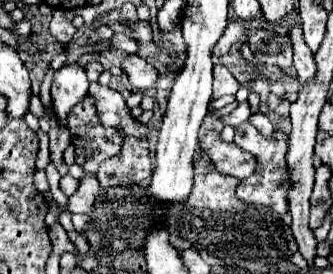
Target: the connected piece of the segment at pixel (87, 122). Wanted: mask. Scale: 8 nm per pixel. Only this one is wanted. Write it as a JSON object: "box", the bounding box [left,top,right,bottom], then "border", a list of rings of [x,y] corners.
{"box":[67,94,123,176],"border":[[[89,94],[67,114],[67,128],[75,146],[75,164],[93,176],[97,174],[97,164],[115,156],[123,146],[119,130],[105,128],[99,122],[95,100]]]}

